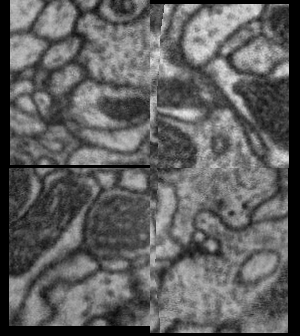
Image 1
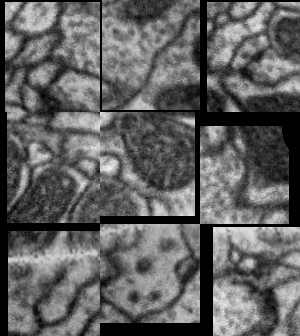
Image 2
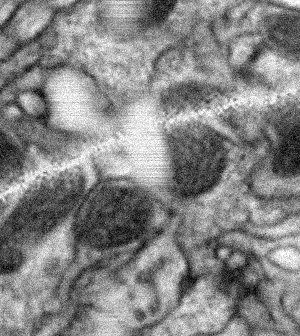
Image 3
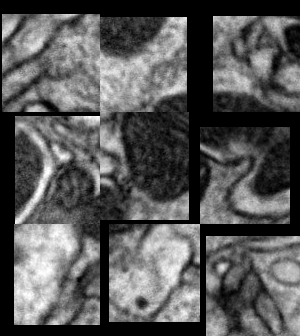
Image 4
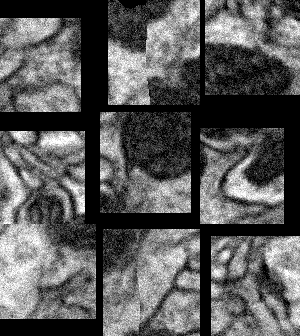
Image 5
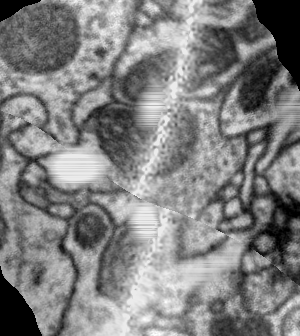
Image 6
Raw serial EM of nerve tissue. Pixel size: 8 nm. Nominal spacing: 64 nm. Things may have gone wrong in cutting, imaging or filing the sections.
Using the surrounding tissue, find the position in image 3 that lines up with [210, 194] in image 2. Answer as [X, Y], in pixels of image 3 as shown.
[237, 176]

